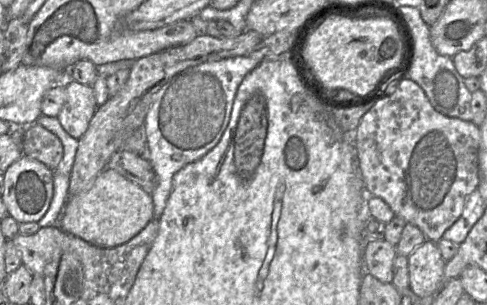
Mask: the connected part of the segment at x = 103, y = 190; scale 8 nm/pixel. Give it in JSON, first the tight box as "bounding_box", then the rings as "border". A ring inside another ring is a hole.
{"bounding_box":[57,167,153,247],"border":[[[106,167],[89,190],[69,196],[57,225],[92,245],[116,247],[136,236],[153,219],[153,211],[149,192]]]}

